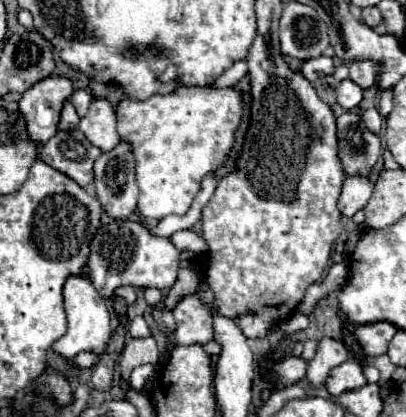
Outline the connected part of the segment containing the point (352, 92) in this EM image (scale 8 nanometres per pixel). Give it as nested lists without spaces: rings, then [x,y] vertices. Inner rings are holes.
[[[341,80],[339,86],[337,86],[337,102],[345,108],[345,110],[351,110],[355,108],[363,98],[363,90],[353,82],[353,80]]]

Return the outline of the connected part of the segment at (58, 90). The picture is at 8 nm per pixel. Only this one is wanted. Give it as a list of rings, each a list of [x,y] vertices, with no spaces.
[[[49,76],[23,92],[19,110],[25,116],[27,132],[33,142],[45,144],[57,132],[61,106],[71,94],[71,80],[61,76]]]

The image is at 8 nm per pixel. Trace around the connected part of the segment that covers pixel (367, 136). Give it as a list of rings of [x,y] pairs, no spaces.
[[[351,112],[341,114],[337,118],[337,138],[345,174],[353,174],[353,170],[371,172],[377,158],[381,156],[381,142],[379,136],[365,128],[361,116]]]

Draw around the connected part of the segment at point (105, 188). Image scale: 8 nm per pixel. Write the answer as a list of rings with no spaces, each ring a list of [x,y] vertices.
[[[119,142],[95,162],[95,190],[111,218],[129,218],[137,206],[135,156],[129,142]]]

